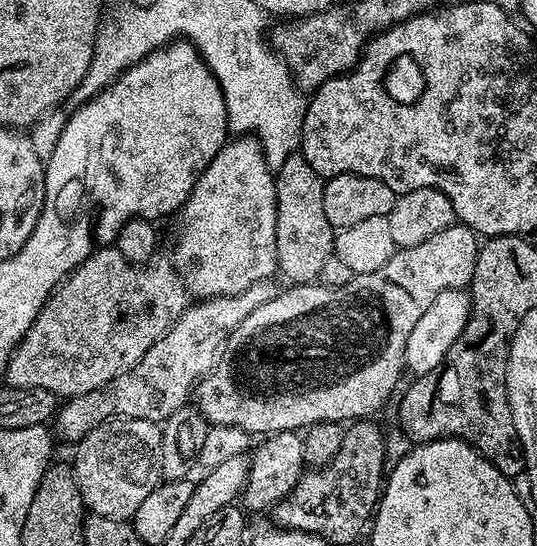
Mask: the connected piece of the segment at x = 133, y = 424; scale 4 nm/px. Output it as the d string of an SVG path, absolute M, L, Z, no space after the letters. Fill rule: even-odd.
M117 418L99 424L75 445L76 481L89 513L131 521L142 501L162 483L162 432L154 420Z

